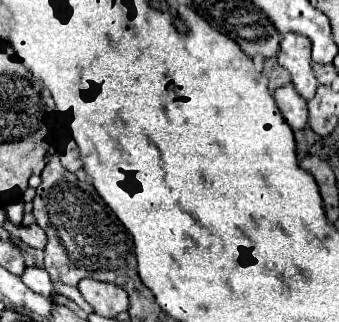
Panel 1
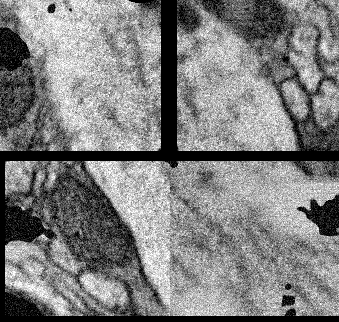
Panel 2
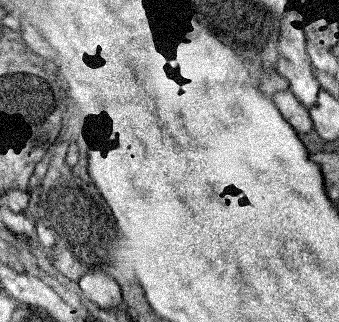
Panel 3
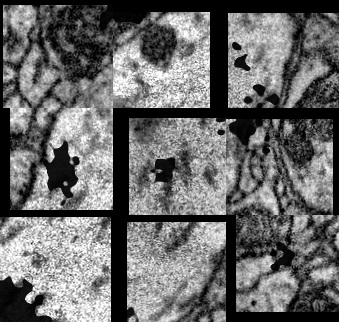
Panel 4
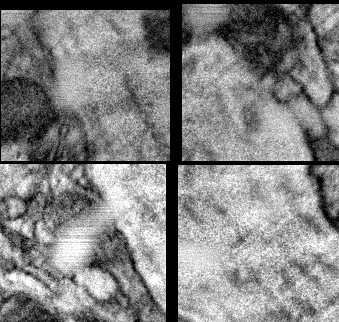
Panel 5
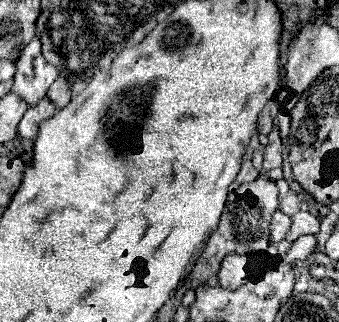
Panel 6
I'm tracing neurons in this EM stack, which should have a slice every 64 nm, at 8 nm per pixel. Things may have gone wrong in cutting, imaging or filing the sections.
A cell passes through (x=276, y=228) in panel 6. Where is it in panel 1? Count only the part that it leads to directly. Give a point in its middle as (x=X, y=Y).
(x=33, y=236)

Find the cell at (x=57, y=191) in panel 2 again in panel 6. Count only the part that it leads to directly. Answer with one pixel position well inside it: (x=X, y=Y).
(x=243, y=226)

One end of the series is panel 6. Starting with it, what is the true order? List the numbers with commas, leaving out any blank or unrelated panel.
6, 4, 5, 3, 2, 1

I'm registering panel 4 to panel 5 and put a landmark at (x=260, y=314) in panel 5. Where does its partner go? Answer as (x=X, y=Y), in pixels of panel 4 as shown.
(x=81, y=313)

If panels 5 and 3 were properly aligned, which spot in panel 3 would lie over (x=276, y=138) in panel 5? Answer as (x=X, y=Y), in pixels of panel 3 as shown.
(x=265, y=133)

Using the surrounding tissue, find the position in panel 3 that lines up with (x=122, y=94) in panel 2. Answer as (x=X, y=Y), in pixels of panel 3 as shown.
(x=138, y=107)

